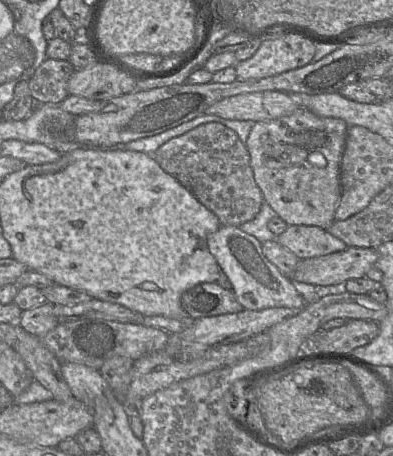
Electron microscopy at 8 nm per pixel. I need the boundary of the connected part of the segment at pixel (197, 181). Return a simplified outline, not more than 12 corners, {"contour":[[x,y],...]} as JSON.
{"contour":[[218,122],[153,156],[221,225],[239,227],[264,197],[249,151]]}

